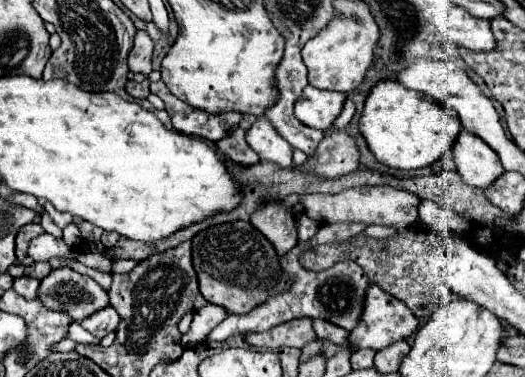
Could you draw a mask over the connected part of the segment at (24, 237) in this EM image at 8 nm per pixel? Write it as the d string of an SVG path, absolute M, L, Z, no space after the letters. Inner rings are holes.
M25 224L21 230L19 230L19 234L17 234L17 260L21 262L21 260L25 260L27 258L27 248L29 248L29 242L37 236L37 234L41 234L43 232L43 228L41 228L41 224Z

